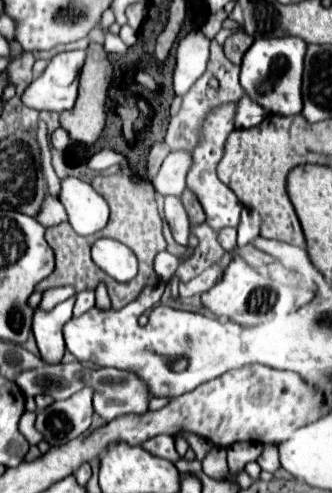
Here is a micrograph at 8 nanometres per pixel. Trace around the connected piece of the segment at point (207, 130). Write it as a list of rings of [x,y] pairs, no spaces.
[[[222,106],[220,110],[214,110],[206,118],[206,122],[202,126],[202,142],[192,152],[192,168],[188,170],[188,188],[200,198],[200,204],[206,212],[206,222],[214,230],[222,230],[226,226],[238,226],[240,210],[242,210],[242,202],[236,198],[236,194],[232,190],[228,190],[228,186],[224,182],[220,182],[220,178],[216,176],[216,168],[222,158],[224,142],[226,142],[228,134],[234,130],[234,110],[236,110],[236,106]]]

